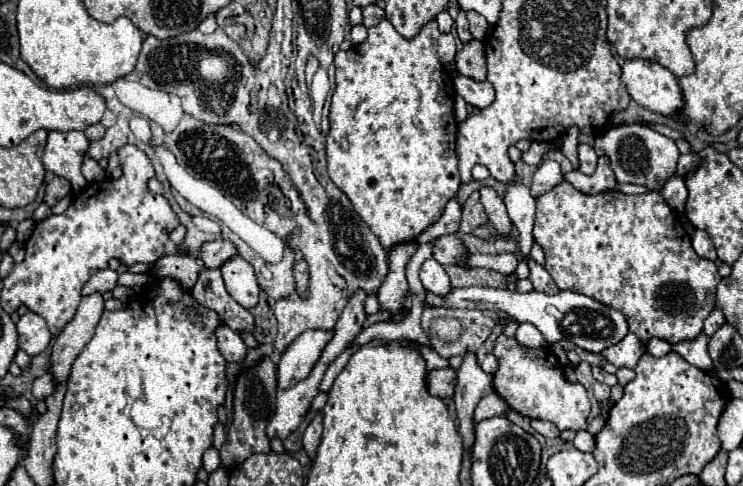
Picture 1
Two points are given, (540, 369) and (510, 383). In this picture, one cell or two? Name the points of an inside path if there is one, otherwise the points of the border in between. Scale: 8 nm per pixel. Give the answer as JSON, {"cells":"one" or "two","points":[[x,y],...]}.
{"cells":"one","points":[[522,388]]}

